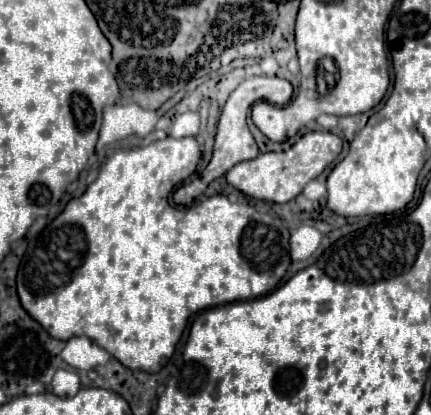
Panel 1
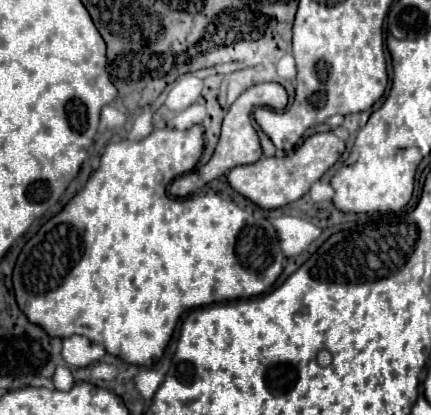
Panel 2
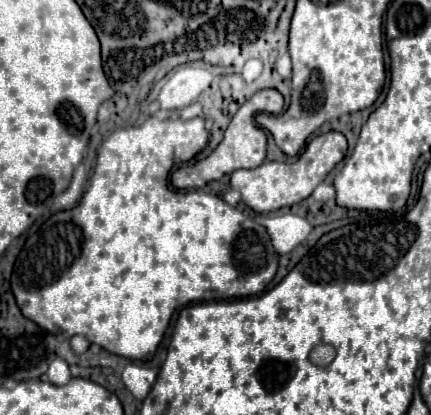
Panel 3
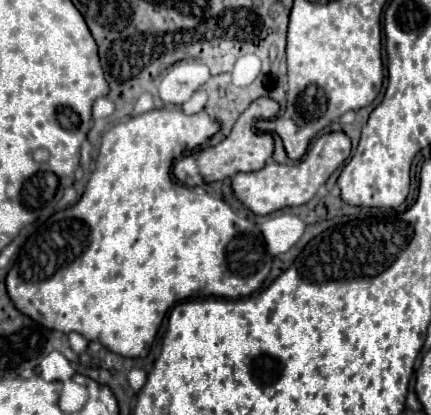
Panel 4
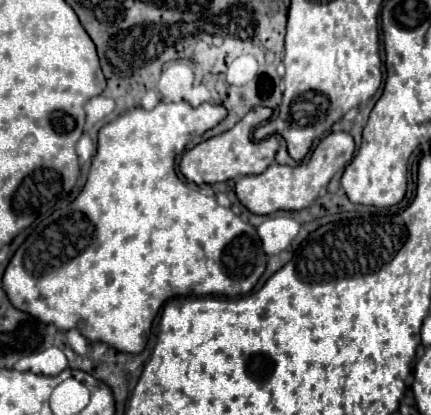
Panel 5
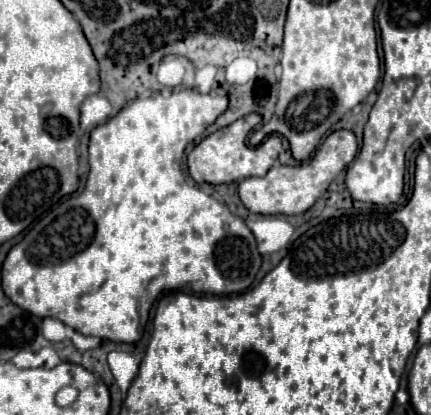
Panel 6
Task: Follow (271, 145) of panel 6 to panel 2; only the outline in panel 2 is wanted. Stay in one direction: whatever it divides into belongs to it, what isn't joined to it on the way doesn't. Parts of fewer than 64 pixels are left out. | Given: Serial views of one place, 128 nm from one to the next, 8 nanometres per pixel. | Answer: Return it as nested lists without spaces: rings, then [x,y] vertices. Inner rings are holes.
[[[260,82],[260,84],[254,84],[250,86],[248,90],[244,90],[236,102],[230,106],[224,122],[222,122],[222,134],[220,134],[220,140],[218,140],[218,146],[216,146],[216,152],[214,156],[210,158],[208,164],[204,164],[202,168],[190,172],[190,174],[184,174],[184,176],[178,176],[172,184],[170,184],[170,194],[176,196],[176,198],[186,198],[188,194],[194,194],[196,190],[200,190],[204,184],[208,184],[210,180],[214,178],[220,178],[222,174],[226,174],[228,170],[232,170],[234,166],[242,166],[242,164],[252,164],[256,160],[262,158],[262,148],[260,148],[260,142],[258,142],[258,134],[252,126],[252,112],[254,108],[258,106],[266,106],[266,108],[284,108],[288,104],[288,92],[282,84],[276,84],[276,82]]]

